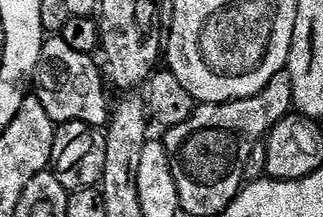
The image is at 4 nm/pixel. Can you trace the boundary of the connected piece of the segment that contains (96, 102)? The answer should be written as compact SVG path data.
M62 38L45 39L40 67L36 69L34 77L34 94L42 102L46 114L50 114L53 124L108 124L110 103L108 104L108 96L104 93L104 80L92 59L89 53L70 50L70 46Z

